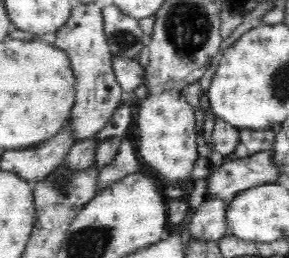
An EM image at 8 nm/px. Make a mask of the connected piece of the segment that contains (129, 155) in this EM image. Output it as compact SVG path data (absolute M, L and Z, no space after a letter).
M126 133L121 137L120 148L115 159L99 169L99 183L97 190L104 190L114 182L122 180L128 174L134 174L140 170L140 162L136 153L138 150L132 146Z

